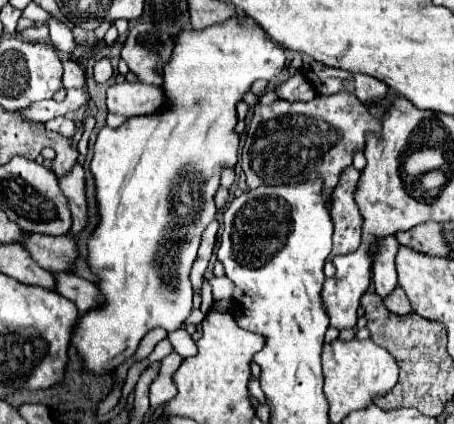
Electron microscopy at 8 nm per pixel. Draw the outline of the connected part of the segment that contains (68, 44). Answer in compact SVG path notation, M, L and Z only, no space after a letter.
M53 16L49 18L49 36L51 36L53 46L55 46L59 52L67 52L67 54L73 52L75 40L73 40L71 30L69 30L61 20L55 20Z

